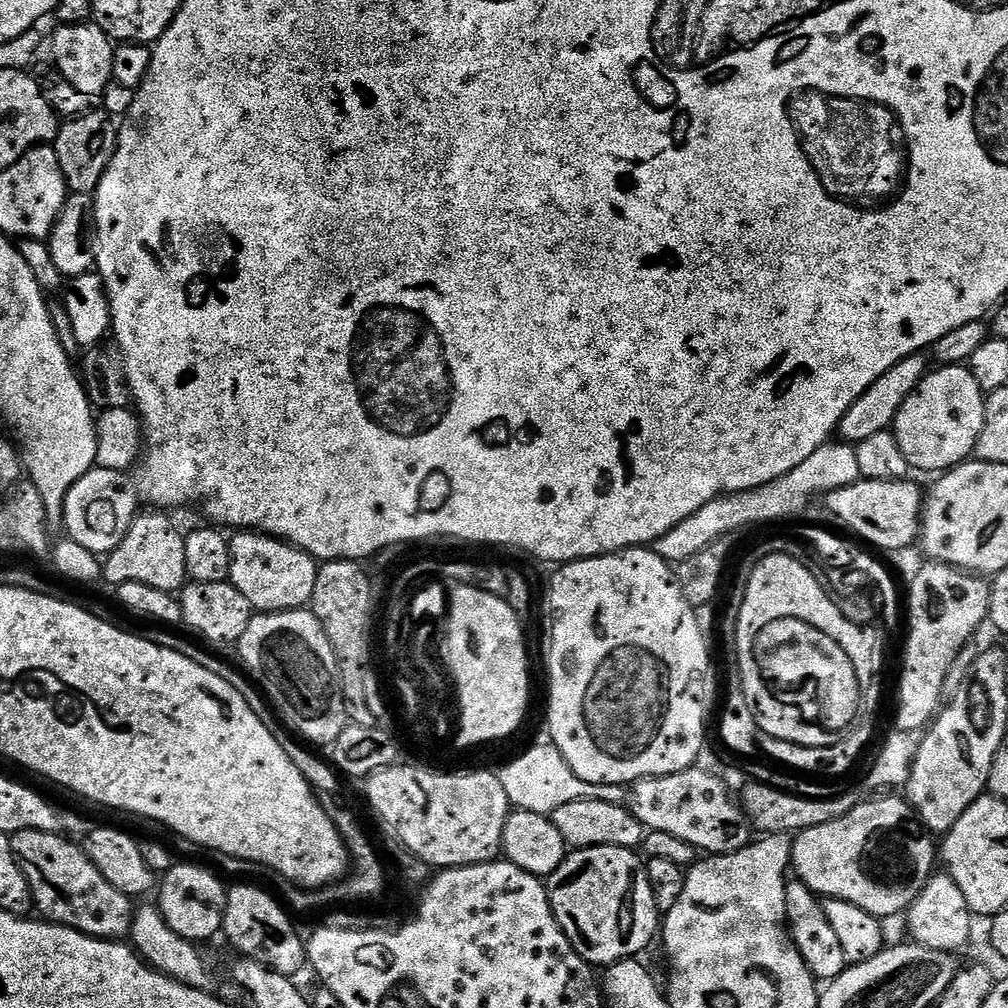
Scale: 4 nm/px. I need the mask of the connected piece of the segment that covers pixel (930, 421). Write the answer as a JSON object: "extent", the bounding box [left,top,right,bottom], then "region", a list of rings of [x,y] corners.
{"extent":[894,366,986,474],"region":[[[944,366],[939,370],[941,372],[925,378],[920,392],[905,399],[894,421],[894,435],[909,469],[916,471],[917,468],[920,472],[936,472],[935,474],[955,469],[971,457],[968,456],[971,452],[973,455],[977,451],[986,417],[986,393],[978,386],[971,367]]]}

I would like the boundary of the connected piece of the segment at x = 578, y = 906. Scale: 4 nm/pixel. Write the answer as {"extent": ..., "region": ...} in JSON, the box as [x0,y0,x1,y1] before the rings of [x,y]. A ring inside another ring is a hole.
{"extent":[546,846,658,966],"region":[[[602,846],[601,848],[581,848],[572,850],[565,855],[562,866],[558,866],[558,870],[547,877],[546,887],[548,890],[548,901],[552,903],[552,913],[556,916],[558,926],[572,940],[573,946],[578,950],[578,954],[582,959],[587,960],[593,966],[607,966],[609,964],[617,964],[619,960],[627,960],[629,958],[639,957],[640,951],[651,942],[652,939],[657,939],[658,924],[651,920],[642,909],[636,908],[636,896],[632,891],[636,888],[636,860],[631,851],[626,848],[615,848],[614,846]]]}

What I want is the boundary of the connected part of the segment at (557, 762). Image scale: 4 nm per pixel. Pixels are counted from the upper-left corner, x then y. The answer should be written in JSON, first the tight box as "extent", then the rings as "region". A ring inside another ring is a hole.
{"extent":[499,746,626,813],"region":[[[554,746],[548,748],[532,748],[529,752],[524,752],[512,765],[509,766],[508,772],[499,773],[500,781],[508,789],[508,802],[513,809],[521,812],[538,812],[543,813],[544,795],[553,788],[554,791],[560,792],[564,788],[565,797],[583,798],[586,800],[609,800],[611,802],[620,802],[625,799],[626,792],[623,787],[614,784],[585,784],[582,780],[568,778],[563,784],[562,781],[556,780],[559,776],[567,777],[569,775],[568,763],[562,758],[562,754]]]}

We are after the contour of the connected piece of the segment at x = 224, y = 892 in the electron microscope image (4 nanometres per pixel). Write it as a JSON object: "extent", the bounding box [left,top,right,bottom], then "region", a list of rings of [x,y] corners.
{"extent":[158,864,229,942],"region":[[[180,864],[167,873],[168,878],[160,888],[158,907],[161,916],[174,934],[183,940],[201,942],[219,933],[224,927],[224,911],[228,902],[229,889],[212,872],[196,864]]]}

